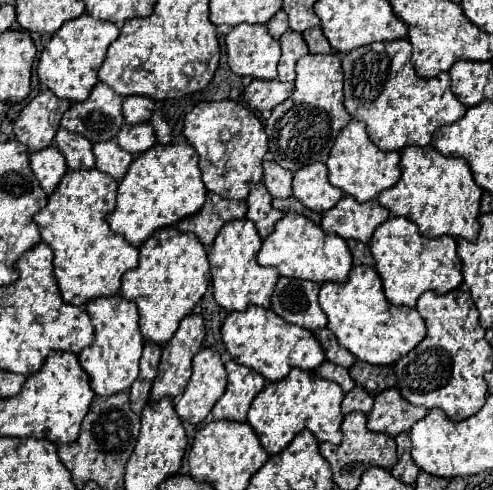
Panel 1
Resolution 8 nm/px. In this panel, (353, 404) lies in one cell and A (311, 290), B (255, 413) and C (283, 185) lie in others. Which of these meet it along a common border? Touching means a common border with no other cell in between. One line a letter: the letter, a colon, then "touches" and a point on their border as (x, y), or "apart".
A: apart
B: touches (341, 405)
C: apart

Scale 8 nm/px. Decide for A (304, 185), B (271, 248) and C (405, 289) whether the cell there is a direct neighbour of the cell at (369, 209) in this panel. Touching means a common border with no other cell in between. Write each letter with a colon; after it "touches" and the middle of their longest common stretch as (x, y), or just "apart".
A: touches (332, 206)
B: touches (332, 233)
C: touches (377, 227)

